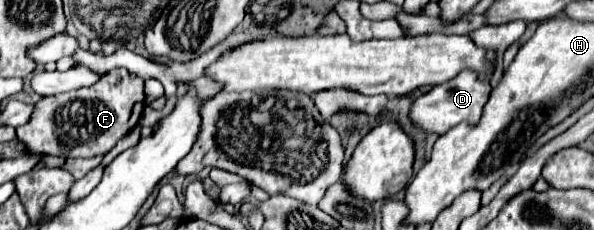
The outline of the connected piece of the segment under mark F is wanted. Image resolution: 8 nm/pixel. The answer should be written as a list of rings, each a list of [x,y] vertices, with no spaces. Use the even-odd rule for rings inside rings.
[[[113,69],[105,73],[93,87],[69,91],[55,97],[43,97],[37,103],[31,121],[23,127],[17,127],[17,137],[27,145],[31,153],[69,157],[105,155],[127,131],[131,131],[131,127],[139,123],[143,107],[143,81],[131,79],[127,69]]]

